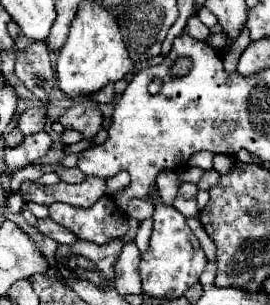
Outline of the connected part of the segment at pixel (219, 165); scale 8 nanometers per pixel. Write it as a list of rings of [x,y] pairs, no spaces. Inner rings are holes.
[[[214,156],[214,170],[220,174],[228,174],[234,166],[234,156]]]

